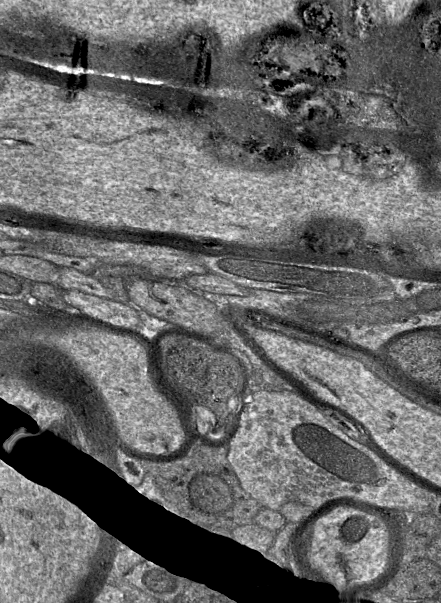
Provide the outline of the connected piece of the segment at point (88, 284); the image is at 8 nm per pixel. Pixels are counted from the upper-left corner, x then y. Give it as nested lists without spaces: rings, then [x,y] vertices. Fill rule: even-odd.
[[[58,267],[56,286],[62,291],[77,290],[85,294],[115,300],[114,292],[106,288],[98,279],[72,268]]]

